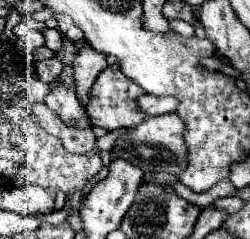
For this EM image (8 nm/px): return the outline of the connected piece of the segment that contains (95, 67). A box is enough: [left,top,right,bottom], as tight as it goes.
[73,47,107,105]

